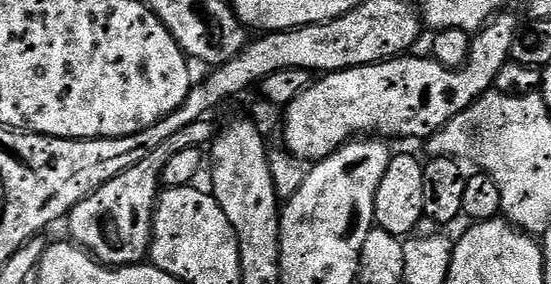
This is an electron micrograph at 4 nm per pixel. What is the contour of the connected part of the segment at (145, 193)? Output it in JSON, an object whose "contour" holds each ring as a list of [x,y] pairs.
{"contour":[[[204,117],[193,125],[185,125],[165,145],[160,145],[154,153],[149,153],[145,161],[125,169],[113,181],[101,185],[89,197],[85,197],[71,210],[65,226],[71,230],[70,242],[82,247],[87,254],[108,267],[133,267],[148,258],[151,249],[151,227],[155,223],[155,205],[161,194],[161,180],[165,165],[181,149],[190,147],[206,148],[214,140],[217,127],[210,118]]]}

